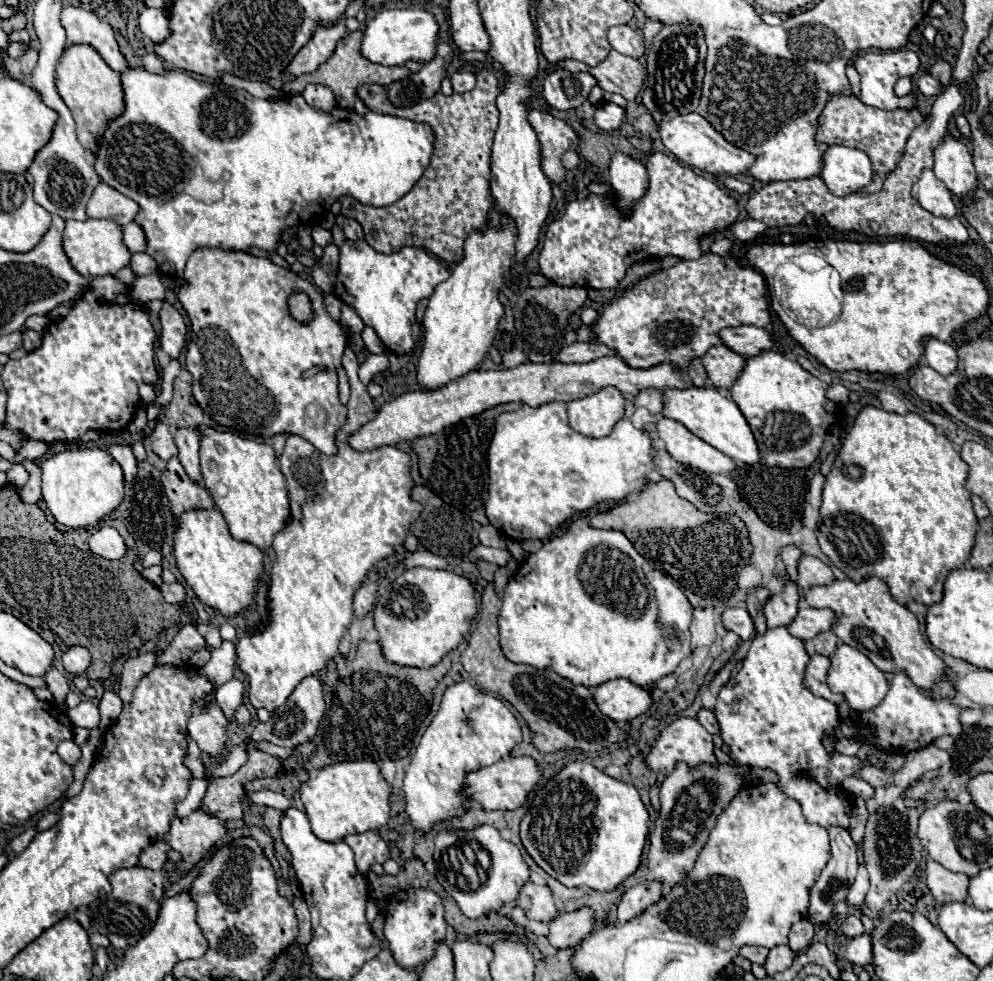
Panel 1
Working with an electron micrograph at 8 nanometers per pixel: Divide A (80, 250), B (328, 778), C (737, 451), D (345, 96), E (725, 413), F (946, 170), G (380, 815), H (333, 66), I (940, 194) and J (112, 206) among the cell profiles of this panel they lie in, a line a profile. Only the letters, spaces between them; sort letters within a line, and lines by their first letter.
A
B G
C E
D H
F
I
J

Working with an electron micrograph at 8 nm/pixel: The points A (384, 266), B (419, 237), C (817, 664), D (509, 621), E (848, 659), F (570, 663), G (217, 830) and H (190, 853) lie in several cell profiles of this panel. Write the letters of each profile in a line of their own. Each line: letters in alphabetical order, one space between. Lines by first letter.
A
B
C
D F
E
G H

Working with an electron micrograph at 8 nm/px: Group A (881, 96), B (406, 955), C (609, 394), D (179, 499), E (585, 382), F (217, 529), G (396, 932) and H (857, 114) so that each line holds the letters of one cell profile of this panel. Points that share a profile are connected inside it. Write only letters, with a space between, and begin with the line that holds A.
A
B G
C
D
E
F
H

